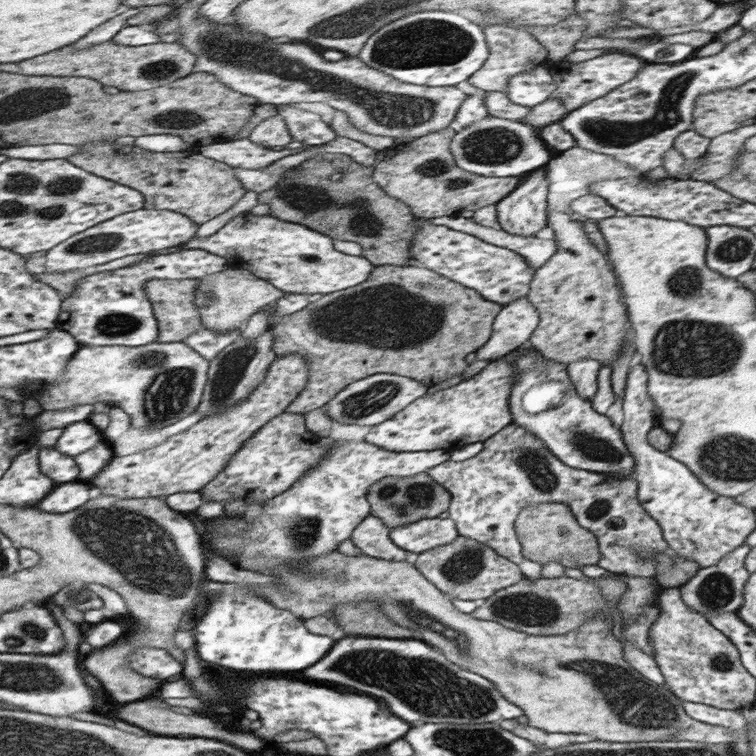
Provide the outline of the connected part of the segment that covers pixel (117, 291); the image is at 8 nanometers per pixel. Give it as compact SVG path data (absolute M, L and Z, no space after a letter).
M190 249L179 252L156 255L143 259L139 264L123 268L113 272L102 272L87 276L77 286L74 296L69 296L63 303L63 315L61 316L60 328L70 332L82 346L99 347L124 345L139 347L156 343L160 337L159 317L156 316L155 305L149 298L148 286L152 280L195 280L202 279L206 275L214 275L228 268L227 259L216 256L216 253L206 250Z

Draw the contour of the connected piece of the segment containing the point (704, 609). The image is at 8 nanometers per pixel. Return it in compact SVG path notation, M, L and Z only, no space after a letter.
M745 543L742 547L736 548L736 551L724 556L724 559L718 560L714 566L699 568L690 580L680 587L680 599L705 617L710 617L714 613L736 613L744 602L742 590L746 590L744 584L750 578L750 570L744 568L744 558L751 548Z

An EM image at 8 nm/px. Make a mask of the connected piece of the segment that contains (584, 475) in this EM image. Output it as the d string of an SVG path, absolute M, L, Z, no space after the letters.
M512 422L483 443L482 450L476 456L463 461L450 459L446 463L439 464L434 470L426 472L432 476L432 480L436 480L436 484L440 484L442 488L446 488L451 493L451 506L447 511L450 519L455 521L460 535L481 541L481 544L494 549L500 556L515 561L522 569L523 578L532 581L540 579L542 565L528 560L523 555L519 536L516 535L516 521L520 512L528 504L562 502L574 513L580 525L598 537L599 549L602 553L599 566L610 573L618 573L619 575L655 576L656 560L652 558L652 555L670 550L667 541L663 538L662 526L640 504L639 484L634 478L620 482L612 476L612 473L597 473L572 468L564 464L559 457L554 456L542 440L538 440L526 428Z

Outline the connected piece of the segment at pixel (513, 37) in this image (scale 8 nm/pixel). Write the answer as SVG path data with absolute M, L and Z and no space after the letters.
M489 24L485 28L490 55L482 69L466 81L466 85L484 91L504 91L512 75L548 63L548 50L532 34L512 26Z

